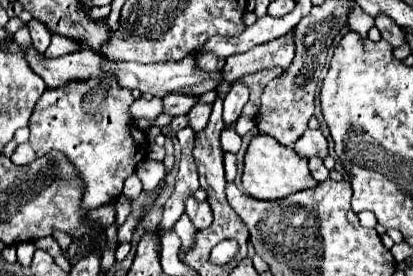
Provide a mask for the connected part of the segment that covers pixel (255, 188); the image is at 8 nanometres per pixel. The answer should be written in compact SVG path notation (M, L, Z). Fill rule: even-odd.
M257 134L245 154L245 168L243 168L243 188L249 196L257 200L279 200L293 192L313 188L313 176L307 166L307 158L299 156L293 148L281 146L273 136Z

